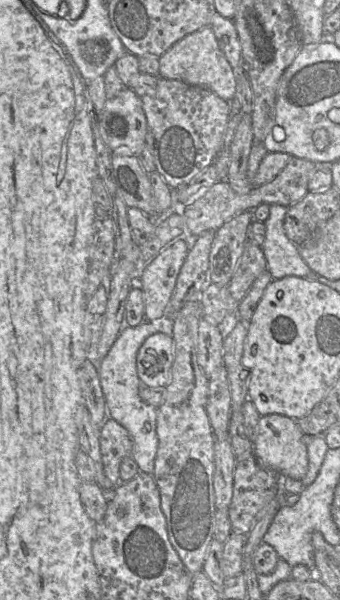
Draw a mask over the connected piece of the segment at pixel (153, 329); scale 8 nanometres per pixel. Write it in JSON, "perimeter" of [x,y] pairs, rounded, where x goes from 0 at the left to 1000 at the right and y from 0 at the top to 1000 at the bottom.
{"perimeter":[[[474,528],[450,535],[421,535],[400,545],[365,543],[318,590],[291,602],[291,632],[309,662],[318,697],[356,707],[379,720],[391,735],[382,762],[421,788],[450,792],[465,750],[462,680],[426,672],[409,660],[412,632],[403,623],[403,590],[426,567],[456,555],[509,558],[512,532]]]}

